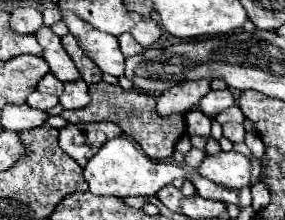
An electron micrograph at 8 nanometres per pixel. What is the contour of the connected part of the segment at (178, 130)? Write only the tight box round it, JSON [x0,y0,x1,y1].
[60,82,186,160]

